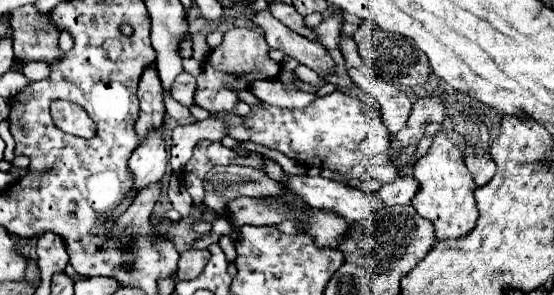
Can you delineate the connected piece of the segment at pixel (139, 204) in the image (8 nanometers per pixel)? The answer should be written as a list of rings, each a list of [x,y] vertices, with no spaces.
[[[155,182],[155,184],[151,184],[151,188],[143,188],[143,192],[139,192],[139,196],[135,196],[135,200],[127,208],[127,212],[123,212],[123,216],[119,220],[119,228],[125,228],[125,232],[129,236],[149,232],[149,216],[153,212],[155,202],[161,196],[161,184],[163,182]]]

